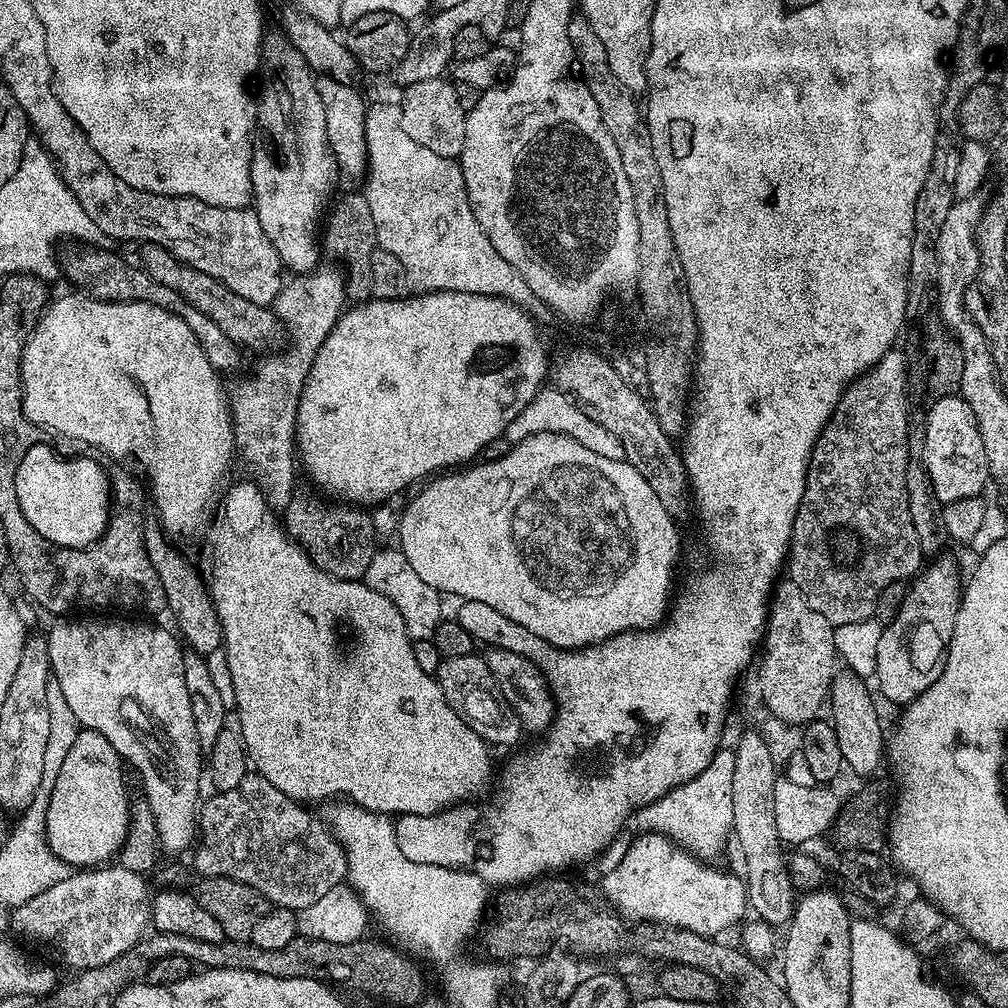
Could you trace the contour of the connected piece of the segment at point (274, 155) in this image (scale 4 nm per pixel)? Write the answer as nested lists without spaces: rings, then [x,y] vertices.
[[[275,31],[264,37],[262,64],[281,84],[280,96],[284,100],[272,100],[268,108],[261,107],[258,112],[262,128],[268,131],[264,136],[268,152],[252,153],[252,198],[258,222],[262,222],[266,238],[278,250],[281,265],[292,274],[303,274],[321,263],[316,227],[321,227],[326,212],[324,203],[336,184],[338,169],[327,142],[325,107],[319,96],[317,77],[290,38],[283,31]]]

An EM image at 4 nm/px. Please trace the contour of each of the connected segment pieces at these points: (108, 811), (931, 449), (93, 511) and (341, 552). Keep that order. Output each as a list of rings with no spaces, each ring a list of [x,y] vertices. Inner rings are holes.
[[[85,728],[74,738],[74,746],[66,750],[66,758],[62,758],[62,770],[58,770],[58,778],[54,778],[54,786],[50,794],[50,802],[46,806],[46,826],[44,836],[48,845],[59,860],[76,870],[89,870],[107,865],[108,860],[119,853],[126,838],[128,829],[128,806],[130,795],[124,785],[124,768],[119,754],[110,746],[110,742],[101,732]]]
[[[941,396],[931,401],[928,416],[924,421],[924,468],[934,482],[934,494],[941,505],[962,502],[962,498],[981,495],[990,481],[986,446],[982,446],[982,434],[974,418],[974,410],[964,401],[964,397]]]
[[[38,442],[18,464],[15,493],[23,517],[53,547],[88,548],[108,527],[111,481],[107,471],[90,458],[62,458],[52,447]]]
[[[293,495],[291,502],[282,512],[284,531],[307,552],[308,557],[323,572],[328,572],[340,580],[363,581],[366,566],[370,566],[370,558],[374,558],[378,551],[378,537],[371,515],[363,507],[347,502],[333,502],[323,495],[315,495]]]

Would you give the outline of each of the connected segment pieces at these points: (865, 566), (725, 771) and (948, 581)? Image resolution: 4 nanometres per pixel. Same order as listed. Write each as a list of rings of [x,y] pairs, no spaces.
[[[899,350],[887,352],[875,366],[868,372],[857,376],[847,390],[842,394],[834,414],[826,422],[822,434],[816,439],[812,447],[812,460],[808,463],[808,477],[806,477],[806,490],[802,494],[802,502],[796,511],[794,518],[794,530],[792,541],[788,543],[788,558],[786,572],[792,581],[802,590],[806,602],[826,618],[834,626],[837,624],[849,624],[850,622],[862,622],[873,619],[878,602],[878,594],[890,586],[895,580],[904,582],[915,577],[921,571],[922,553],[918,546],[918,534],[914,530],[914,522],[910,518],[910,506],[906,498],[906,470],[908,469],[908,429],[910,427],[910,415],[908,416],[908,364]]]
[[[721,746],[717,748],[712,760],[690,782],[678,786],[674,790],[667,792],[662,798],[650,802],[644,808],[639,808],[634,813],[634,824],[640,827],[641,833],[661,832],[663,836],[669,836],[677,844],[688,849],[693,856],[705,861],[715,861],[715,856],[724,848],[724,843],[730,840],[733,835],[732,823],[734,822],[734,798],[732,797],[732,787],[734,786],[734,776],[736,770],[736,753],[731,747]]]
[[[945,558],[935,559],[932,564],[923,569],[907,585],[908,593],[906,598],[902,598],[902,610],[885,627],[882,634],[882,642],[878,642],[878,666],[874,677],[875,683],[880,683],[880,688],[884,691],[884,696],[888,700],[893,700],[899,706],[907,706],[912,701],[917,700],[921,694],[942,674],[946,666],[948,657],[948,647],[954,634],[954,622],[960,609],[960,597],[962,595],[962,580],[956,577],[956,564],[952,560]]]

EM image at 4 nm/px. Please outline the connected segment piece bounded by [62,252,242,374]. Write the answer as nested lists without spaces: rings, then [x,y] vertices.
[[[92,252],[89,256],[82,257],[81,260],[67,261],[65,259],[62,272],[65,277],[69,276],[80,287],[77,289],[81,293],[94,296],[97,300],[133,300],[156,304],[162,310],[182,318],[182,322],[186,322],[186,326],[194,330],[194,338],[198,338],[210,366],[214,366],[221,374],[234,371],[240,364],[240,355],[242,355],[240,345],[226,338],[226,334],[222,334],[222,330],[216,323],[210,322],[210,318],[206,318],[202,310],[190,306],[190,302],[186,302],[182,294],[174,294],[174,290],[162,286],[162,282],[154,282],[154,278],[150,278],[150,274],[144,271],[143,267],[133,264],[127,264],[122,257],[115,256],[112,252]]]

